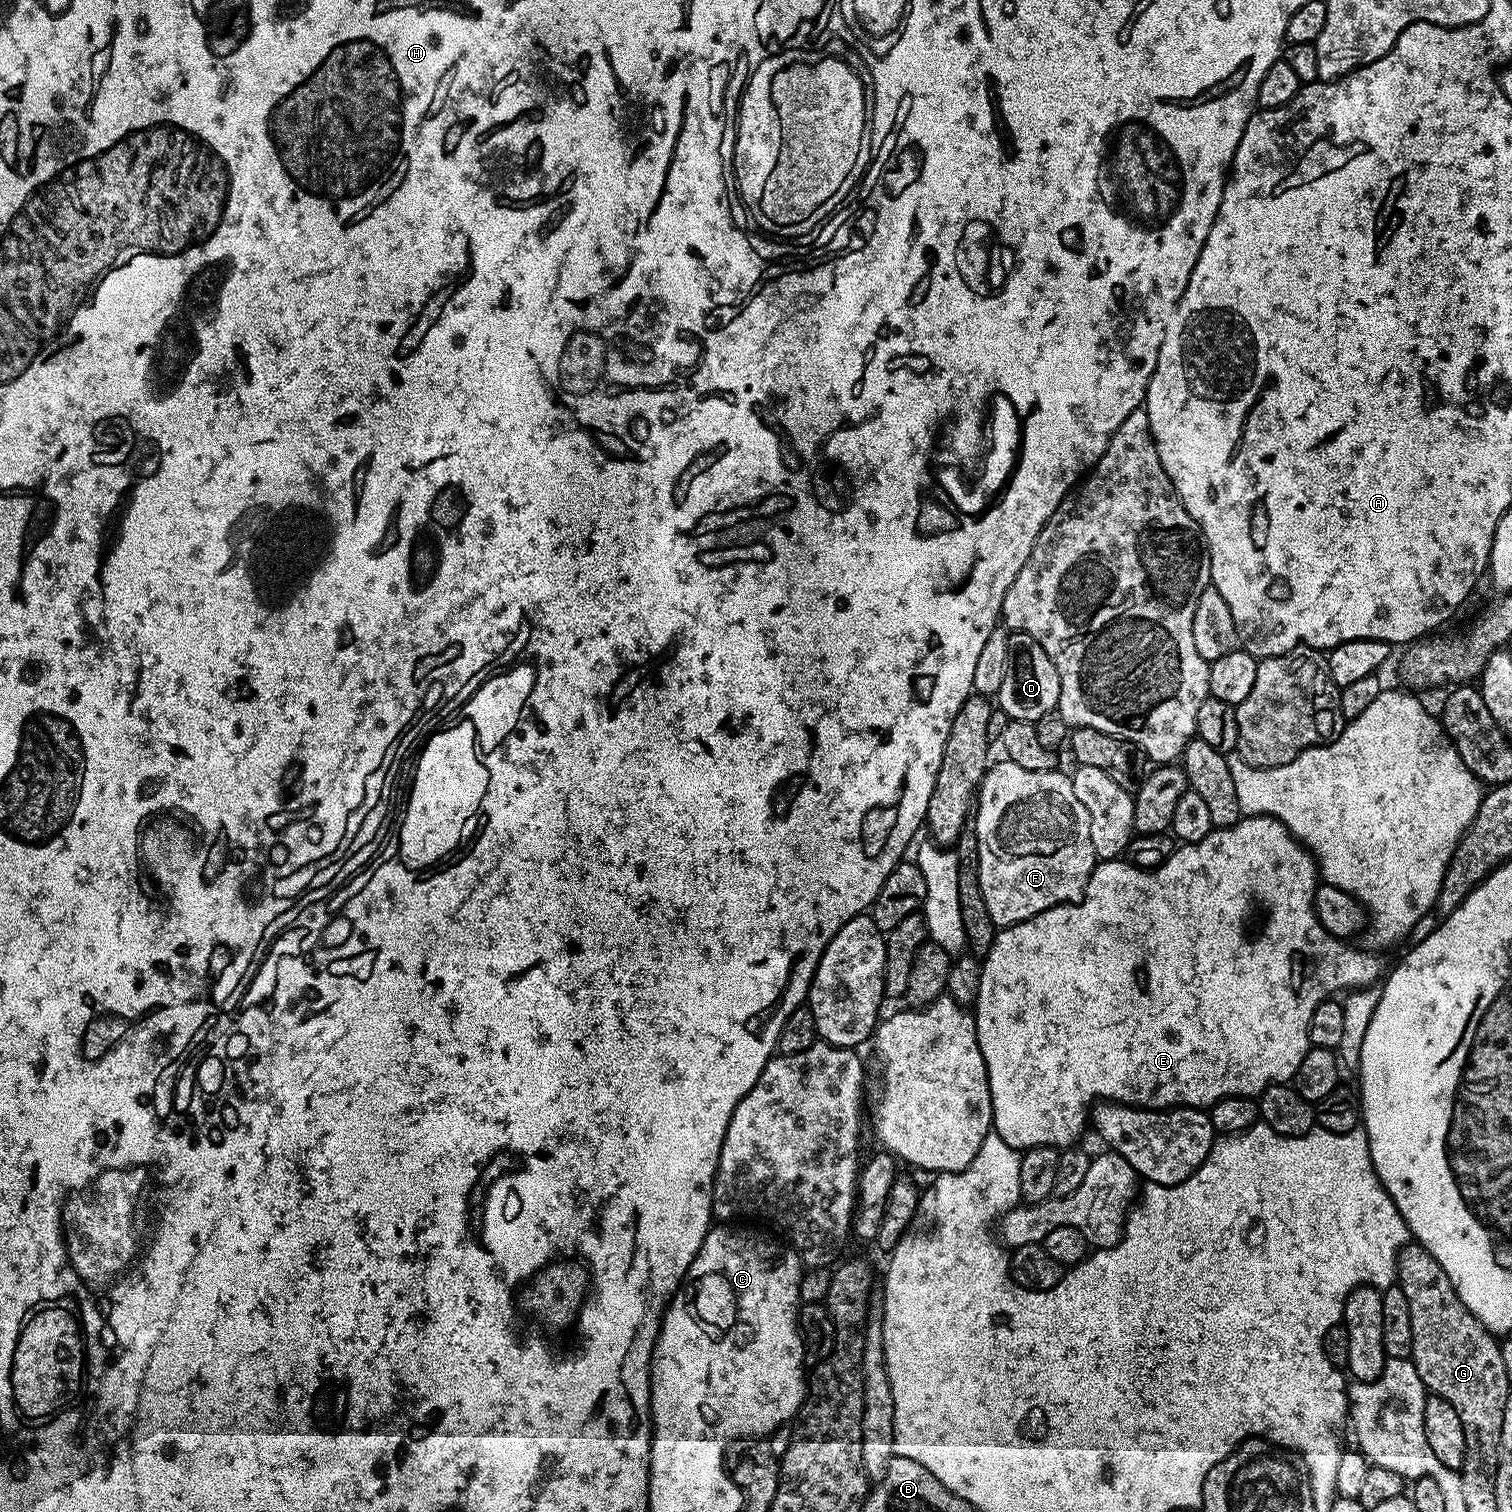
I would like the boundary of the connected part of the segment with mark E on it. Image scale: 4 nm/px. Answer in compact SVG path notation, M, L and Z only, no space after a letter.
M1244 816L1234 826L1213 828L1210 834L1206 834L1206 838L1202 838L1198 842L1193 844L1181 843L1170 854L1170 858L1166 858L1166 862L1162 862L1157 868L1151 870L1137 868L1135 864L1124 858L1099 861L1096 869L1090 874L1086 890L1079 900L1059 904L1050 910L1042 910L1042 914L1034 914L1029 920L1001 927L996 933L988 955L983 957L982 982L978 986L978 998L974 1005L976 1037L978 1038L978 1046L982 1050L982 1058L986 1062L986 1074L988 1075L990 1098L992 1099L992 1126L995 1134L999 1136L1002 1142L1006 1142L1009 1148L1015 1150L1033 1148L1034 1146L1050 1146L1063 1150L1079 1141L1076 1139L1083 1134L1084 1124L1086 1128L1089 1123L1090 1109L1094 1102L1115 1102L1117 1104L1127 1104L1129 1108L1155 1108L1157 1110L1167 1110L1169 1108L1207 1110L1227 1096L1251 1096L1256 1098L1259 1097L1261 1092L1265 1092L1271 1084L1289 1083L1299 1066L1302 1065L1302 1060L1306 1058L1310 1047L1308 1027L1310 1026L1310 1014L1314 1014L1314 1006L1318 1006L1333 994L1355 989L1359 984L1364 986L1375 985L1377 983L1375 980L1378 979L1377 981L1379 981L1385 971L1384 964L1375 956L1375 954L1377 955L1375 951L1372 951L1373 953L1360 953L1358 949L1351 948L1353 946L1351 943L1334 938L1322 926L1322 922L1318 922L1314 910L1314 894L1316 893L1317 883L1318 869L1315 860L1312 858L1312 853L1307 851L1300 841L1292 837L1290 830L1286 830L1286 826L1282 826L1280 820L1276 820L1272 816Z

